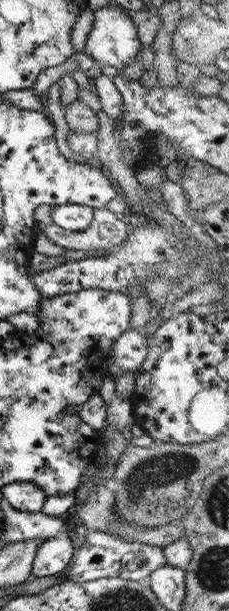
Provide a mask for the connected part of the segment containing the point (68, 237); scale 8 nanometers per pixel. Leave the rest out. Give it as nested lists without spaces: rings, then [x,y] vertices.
[[[105,208],[93,209],[92,220],[80,232],[68,232],[54,223],[39,228],[46,240],[72,250],[107,250],[114,244],[121,244],[126,237],[126,225],[123,218]]]

